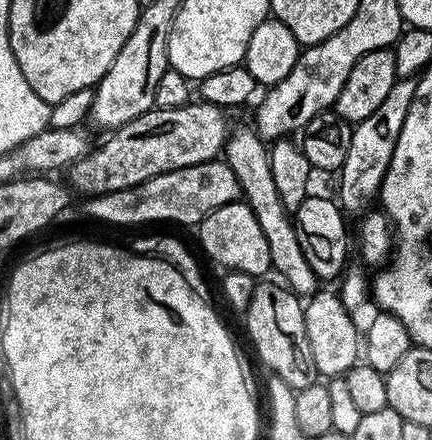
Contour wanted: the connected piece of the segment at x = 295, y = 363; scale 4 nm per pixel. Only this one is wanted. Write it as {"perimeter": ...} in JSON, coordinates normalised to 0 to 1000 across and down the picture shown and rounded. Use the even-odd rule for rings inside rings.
{"perimeter":[[[625,639],[595,643],[579,695],[565,711],[569,750],[609,827],[644,855],[639,859],[650,870],[688,891],[731,873],[741,859],[706,750],[704,695],[671,655]]]}

